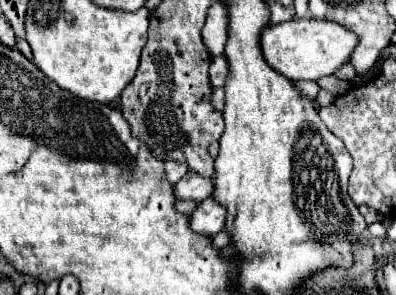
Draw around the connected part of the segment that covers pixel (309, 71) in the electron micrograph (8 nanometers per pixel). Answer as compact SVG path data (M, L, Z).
M292 19L286 23L270 25L262 31L262 53L266 63L274 71L284 73L292 81L320 79L324 75L334 75L352 55L356 47L356 33L344 29L340 23L328 19Z

